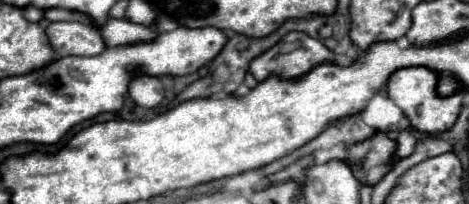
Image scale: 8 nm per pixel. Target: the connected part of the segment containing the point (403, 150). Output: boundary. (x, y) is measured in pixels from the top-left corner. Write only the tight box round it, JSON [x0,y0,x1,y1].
[396,130,430,158]

